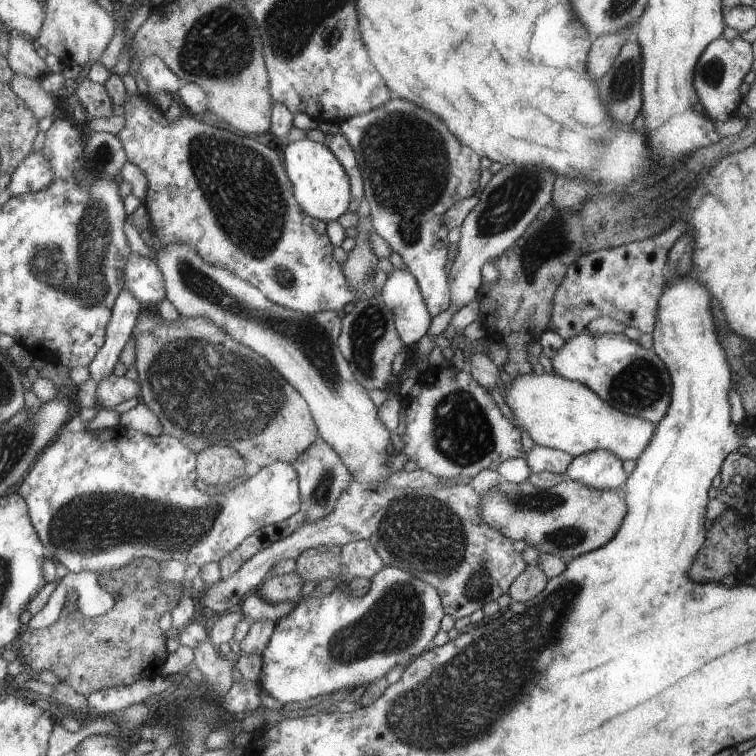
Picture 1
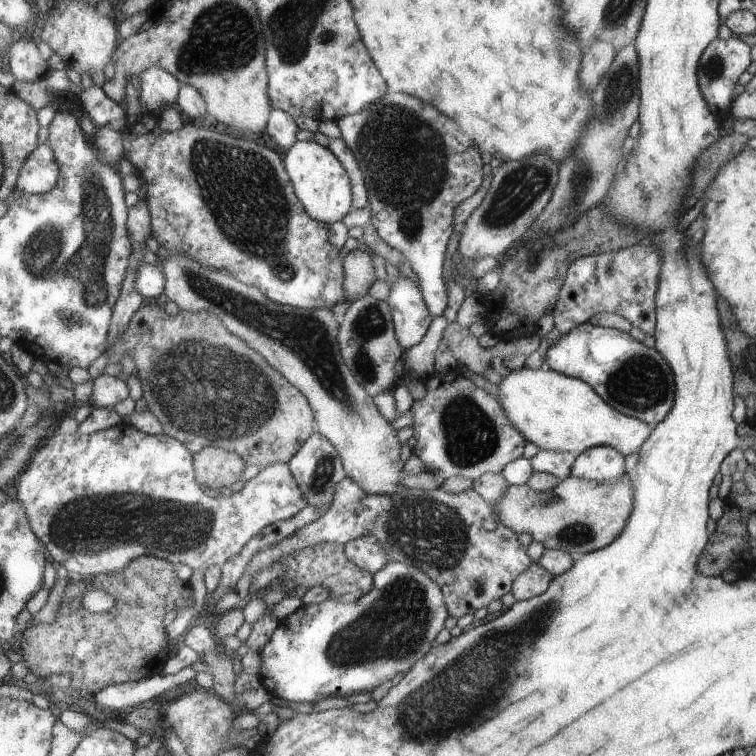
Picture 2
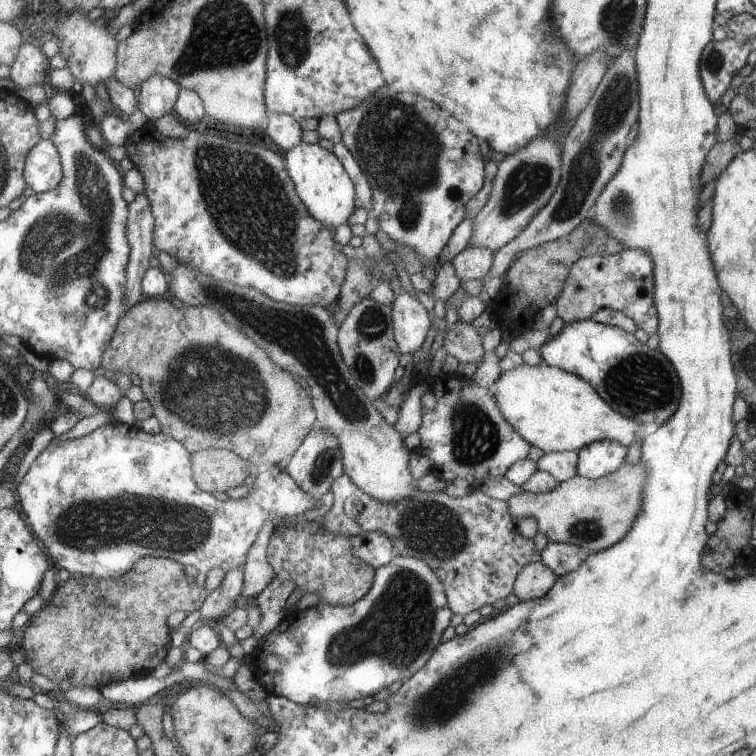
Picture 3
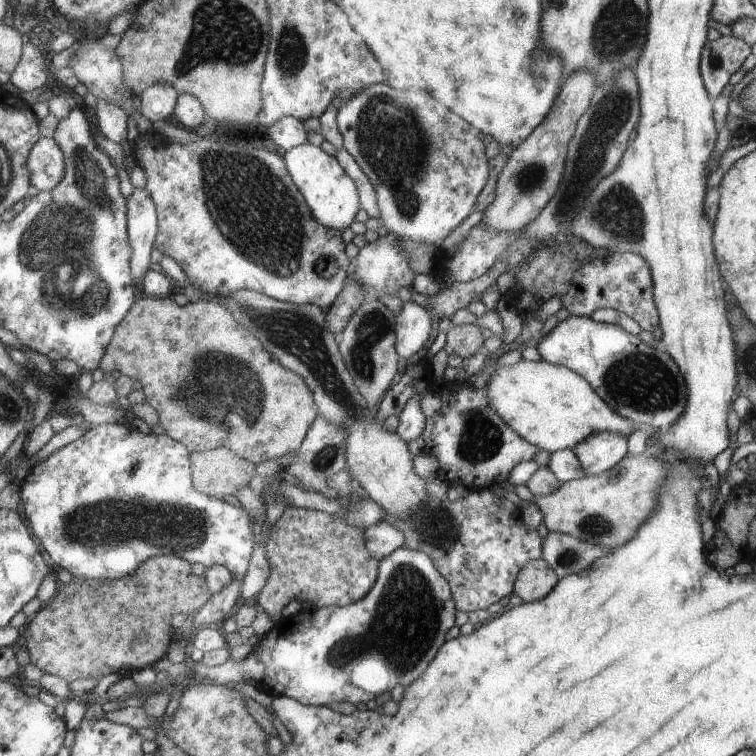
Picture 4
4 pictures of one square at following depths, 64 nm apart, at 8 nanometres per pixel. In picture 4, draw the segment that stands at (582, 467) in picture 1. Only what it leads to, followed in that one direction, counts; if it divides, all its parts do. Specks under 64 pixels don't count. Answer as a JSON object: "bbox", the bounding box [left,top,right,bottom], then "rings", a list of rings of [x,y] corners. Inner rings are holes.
{"bbox":[573,432,629,476],"rings":[[[601,432],[591,436],[589,440],[583,440],[573,450],[577,452],[579,462],[585,468],[585,474],[601,476],[603,472],[617,468],[617,464],[621,464],[621,460],[629,456],[627,440],[629,438],[615,432]]]}

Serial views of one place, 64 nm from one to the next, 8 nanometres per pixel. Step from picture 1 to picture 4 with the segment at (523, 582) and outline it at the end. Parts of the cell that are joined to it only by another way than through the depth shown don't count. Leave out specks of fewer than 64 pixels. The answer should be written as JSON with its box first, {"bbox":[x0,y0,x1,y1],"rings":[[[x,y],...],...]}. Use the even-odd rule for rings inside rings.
{"bbox":[515,558,559,604],"rings":[[[545,558],[541,560],[533,560],[529,562],[523,570],[521,576],[517,578],[517,588],[515,588],[515,596],[521,598],[525,604],[531,602],[539,602],[543,598],[547,598],[559,584],[559,576],[555,574],[555,570],[545,562]]]}

